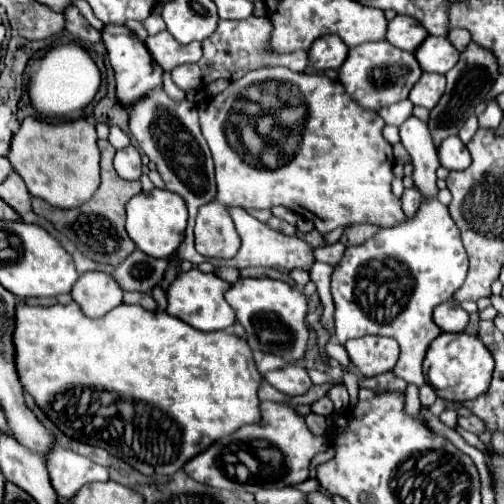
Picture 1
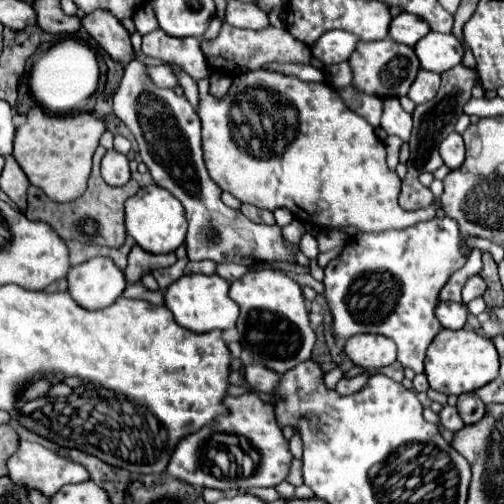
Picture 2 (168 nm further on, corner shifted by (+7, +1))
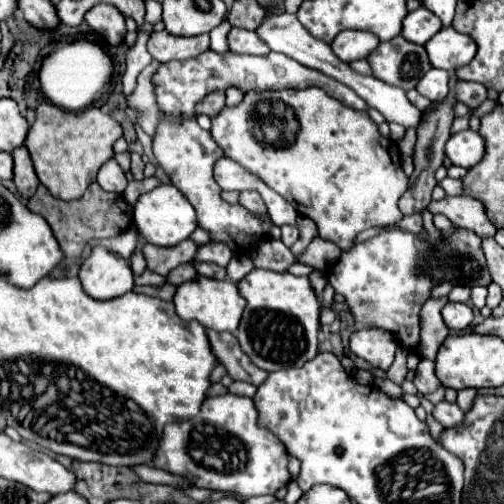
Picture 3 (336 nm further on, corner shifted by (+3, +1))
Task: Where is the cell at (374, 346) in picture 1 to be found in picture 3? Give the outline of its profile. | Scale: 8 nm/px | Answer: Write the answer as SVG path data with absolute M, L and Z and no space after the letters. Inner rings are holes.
M361 328L351 334L351 352L375 368L387 370L393 362L397 342L393 334L379 328Z

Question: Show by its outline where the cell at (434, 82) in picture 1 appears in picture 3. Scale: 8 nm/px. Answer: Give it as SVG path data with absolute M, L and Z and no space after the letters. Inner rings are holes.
M431 68L417 84L417 92L427 96L431 102L443 100L449 94L449 72Z

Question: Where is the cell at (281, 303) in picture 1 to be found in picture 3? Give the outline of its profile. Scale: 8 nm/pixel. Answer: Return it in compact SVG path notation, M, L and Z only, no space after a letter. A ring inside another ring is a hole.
M251 270L237 286L239 294L247 300L247 308L237 330L237 340L253 364L273 372L281 368L303 366L317 354L321 302L317 300L307 276L293 276L289 272L273 270Z

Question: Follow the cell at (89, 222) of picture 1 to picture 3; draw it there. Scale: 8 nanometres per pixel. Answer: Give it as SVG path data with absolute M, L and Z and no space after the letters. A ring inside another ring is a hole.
M93 182L85 190L85 196L81 196L81 200L73 200L73 202L57 200L41 184L37 188L37 192L33 194L33 198L29 198L27 206L29 206L29 210L41 214L49 222L49 226L67 258L79 258L83 252L83 246L93 238L113 238L113 236L121 234L123 230L129 228L129 224L133 220L131 206L123 200L123 196L105 192L97 182Z

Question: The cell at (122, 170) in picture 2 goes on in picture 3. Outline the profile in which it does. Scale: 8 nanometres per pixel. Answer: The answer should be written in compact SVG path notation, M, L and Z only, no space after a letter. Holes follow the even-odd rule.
M111 158L109 162L105 162L97 174L97 182L105 192L115 192L121 194L127 186L127 178L125 172L121 170L121 166L115 162L115 158Z

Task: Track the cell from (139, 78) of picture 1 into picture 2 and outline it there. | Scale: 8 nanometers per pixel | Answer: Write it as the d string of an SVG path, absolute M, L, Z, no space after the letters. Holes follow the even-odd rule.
M95 10L87 14L81 24L115 62L129 64L129 60L135 58L129 32L113 14L105 10Z

